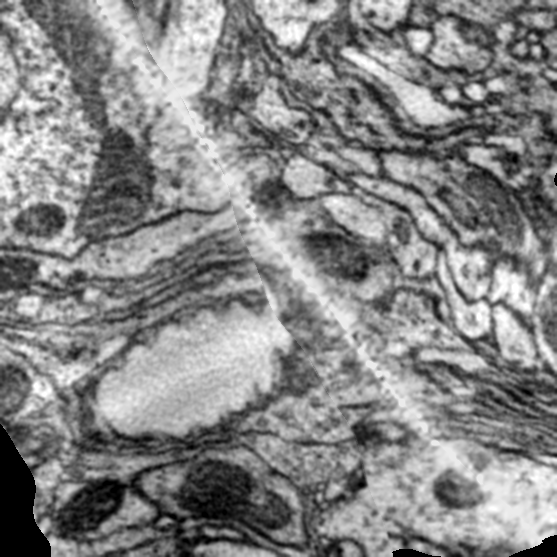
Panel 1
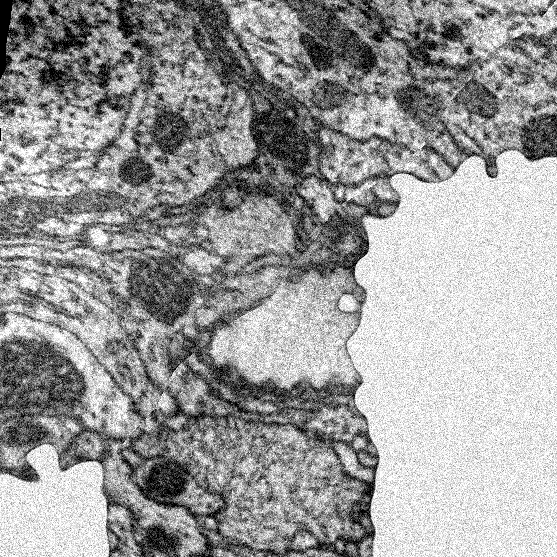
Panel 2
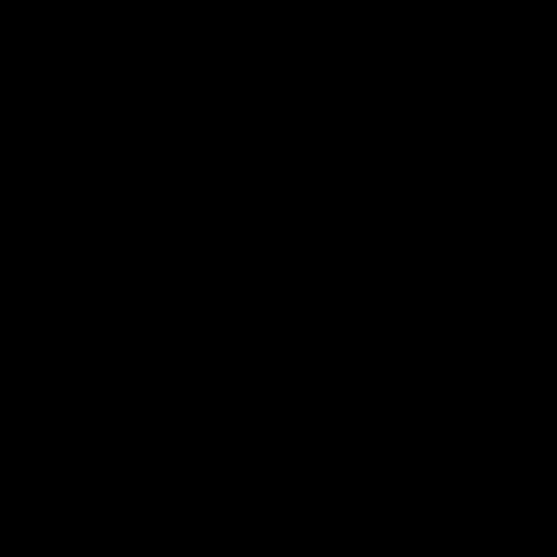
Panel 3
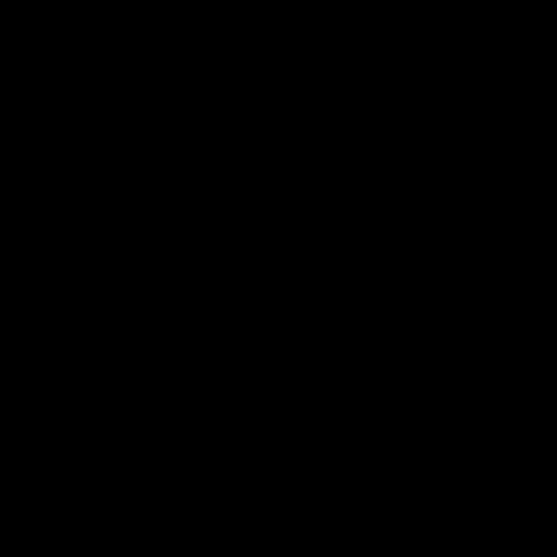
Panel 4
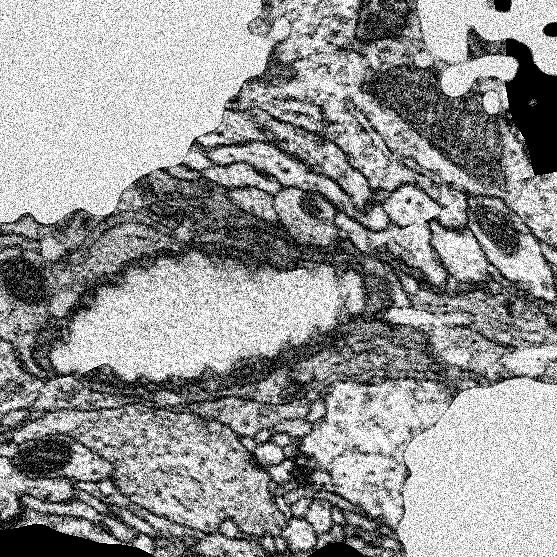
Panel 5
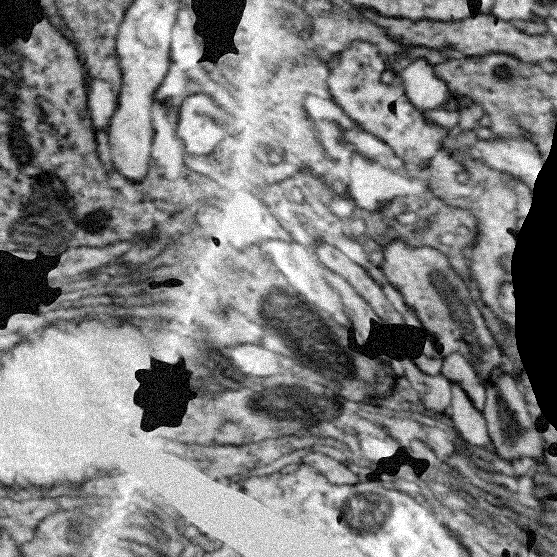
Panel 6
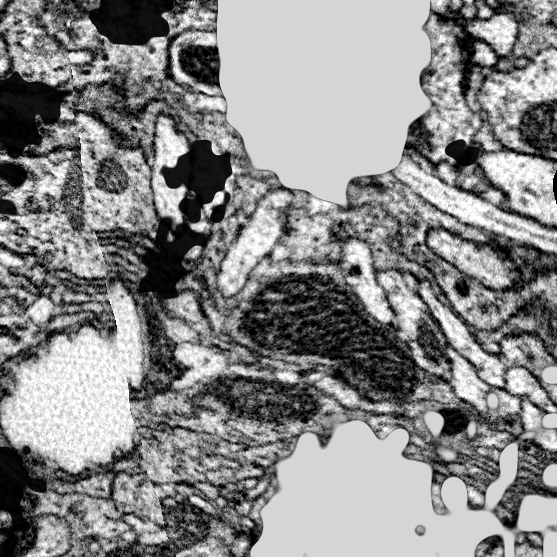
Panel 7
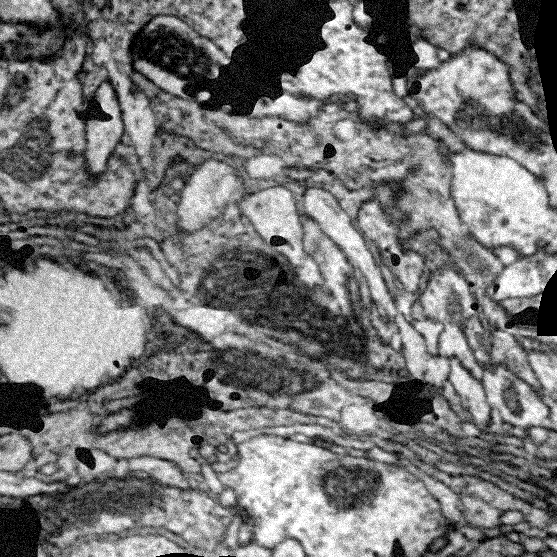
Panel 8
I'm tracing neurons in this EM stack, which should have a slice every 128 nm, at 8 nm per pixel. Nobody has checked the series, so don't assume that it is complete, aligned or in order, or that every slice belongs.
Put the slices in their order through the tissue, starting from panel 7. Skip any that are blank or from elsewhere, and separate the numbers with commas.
7, 8, 6, 1, 5, 2

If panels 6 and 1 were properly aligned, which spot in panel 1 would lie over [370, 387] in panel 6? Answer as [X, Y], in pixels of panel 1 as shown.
[406, 334]

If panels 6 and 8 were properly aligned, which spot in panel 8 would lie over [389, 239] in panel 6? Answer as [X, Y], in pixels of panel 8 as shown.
[365, 166]

